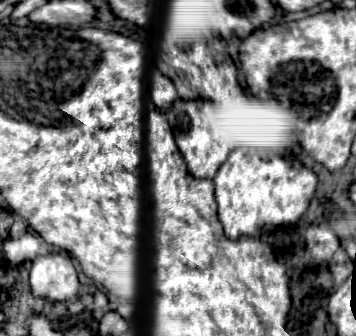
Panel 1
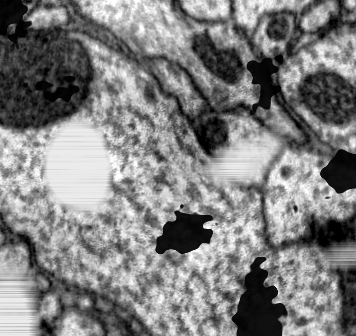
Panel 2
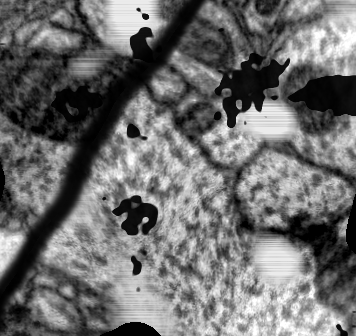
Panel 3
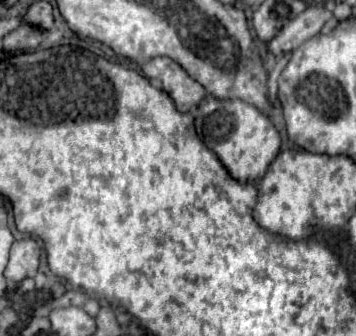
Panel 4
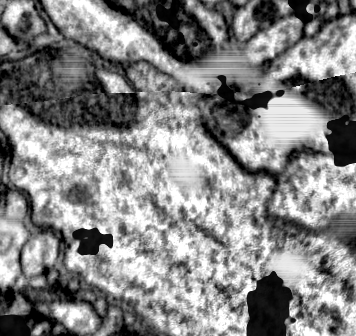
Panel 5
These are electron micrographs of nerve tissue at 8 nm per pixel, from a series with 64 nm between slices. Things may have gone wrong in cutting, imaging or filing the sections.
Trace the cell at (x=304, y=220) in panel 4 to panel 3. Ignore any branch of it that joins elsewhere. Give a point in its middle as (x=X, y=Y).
(x=290, y=190)

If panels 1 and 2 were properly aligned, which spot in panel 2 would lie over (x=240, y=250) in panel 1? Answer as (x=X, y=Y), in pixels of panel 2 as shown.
(x=284, y=257)

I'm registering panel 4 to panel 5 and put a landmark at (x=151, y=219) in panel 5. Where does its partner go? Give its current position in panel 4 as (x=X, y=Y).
(x=135, y=218)

